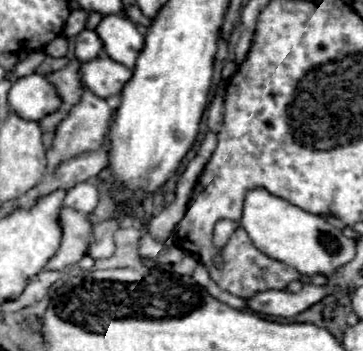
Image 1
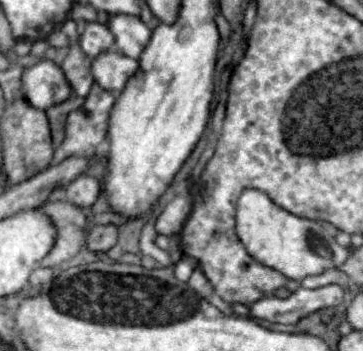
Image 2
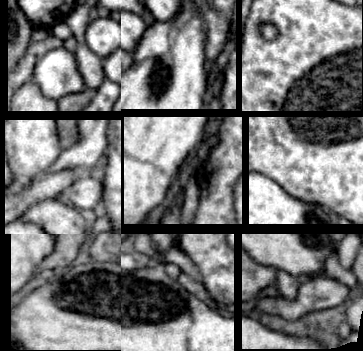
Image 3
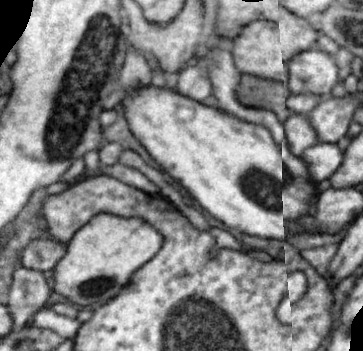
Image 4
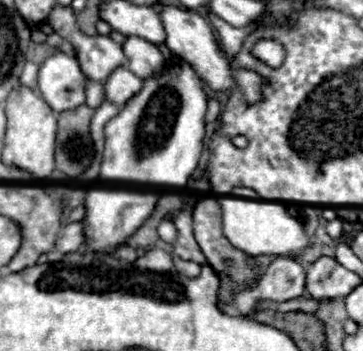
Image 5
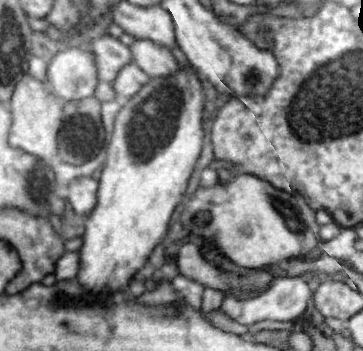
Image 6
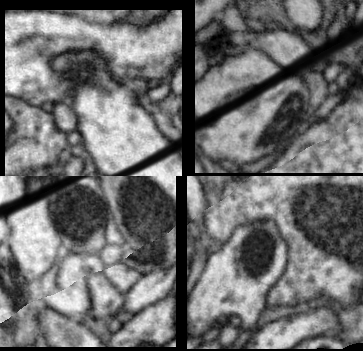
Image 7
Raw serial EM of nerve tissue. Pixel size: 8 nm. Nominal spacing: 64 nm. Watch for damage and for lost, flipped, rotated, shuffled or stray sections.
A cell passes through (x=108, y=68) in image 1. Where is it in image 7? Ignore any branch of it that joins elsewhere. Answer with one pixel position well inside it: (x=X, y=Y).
(x=123, y=276)

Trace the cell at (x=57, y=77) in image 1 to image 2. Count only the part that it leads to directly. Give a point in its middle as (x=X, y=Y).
(x=78, y=67)

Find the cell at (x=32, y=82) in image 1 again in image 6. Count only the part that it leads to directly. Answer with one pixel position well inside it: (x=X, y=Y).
(x=73, y=73)

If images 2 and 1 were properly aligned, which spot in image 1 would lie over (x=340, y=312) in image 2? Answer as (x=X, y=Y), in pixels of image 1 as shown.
(x=344, y=304)

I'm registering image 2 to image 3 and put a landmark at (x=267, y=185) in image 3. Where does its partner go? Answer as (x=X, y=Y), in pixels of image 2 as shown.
(x=260, y=196)

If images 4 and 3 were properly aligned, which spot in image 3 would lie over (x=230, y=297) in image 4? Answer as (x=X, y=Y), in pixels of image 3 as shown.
(x=274, y=92)

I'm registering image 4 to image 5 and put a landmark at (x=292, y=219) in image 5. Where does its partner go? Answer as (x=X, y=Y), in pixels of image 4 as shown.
(x=96, y=276)

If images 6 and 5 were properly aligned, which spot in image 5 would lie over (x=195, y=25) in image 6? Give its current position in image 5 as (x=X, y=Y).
(x=200, y=47)

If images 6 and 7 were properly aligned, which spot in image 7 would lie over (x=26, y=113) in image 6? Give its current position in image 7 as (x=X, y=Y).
(x=24, y=237)

